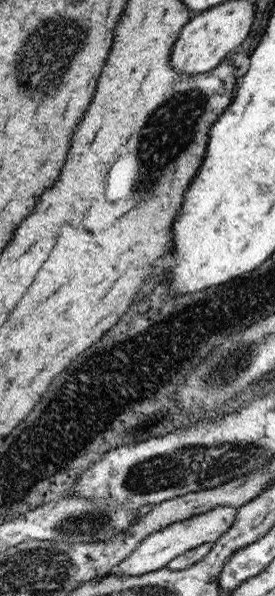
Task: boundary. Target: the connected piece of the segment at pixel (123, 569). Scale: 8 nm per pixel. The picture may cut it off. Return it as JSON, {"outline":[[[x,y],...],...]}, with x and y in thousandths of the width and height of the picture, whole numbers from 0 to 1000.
{"outline":[[[796,851],[745,862],[691,866],[655,876],[625,876],[582,889],[567,889],[531,904],[509,909],[509,914],[476,926],[436,946],[422,950],[418,958],[440,963],[509,965],[531,960],[582,956],[633,940],[644,933],[676,924],[702,923],[742,911],[785,911],[822,893],[836,891],[844,878],[858,874],[862,856],[840,851]]]}

